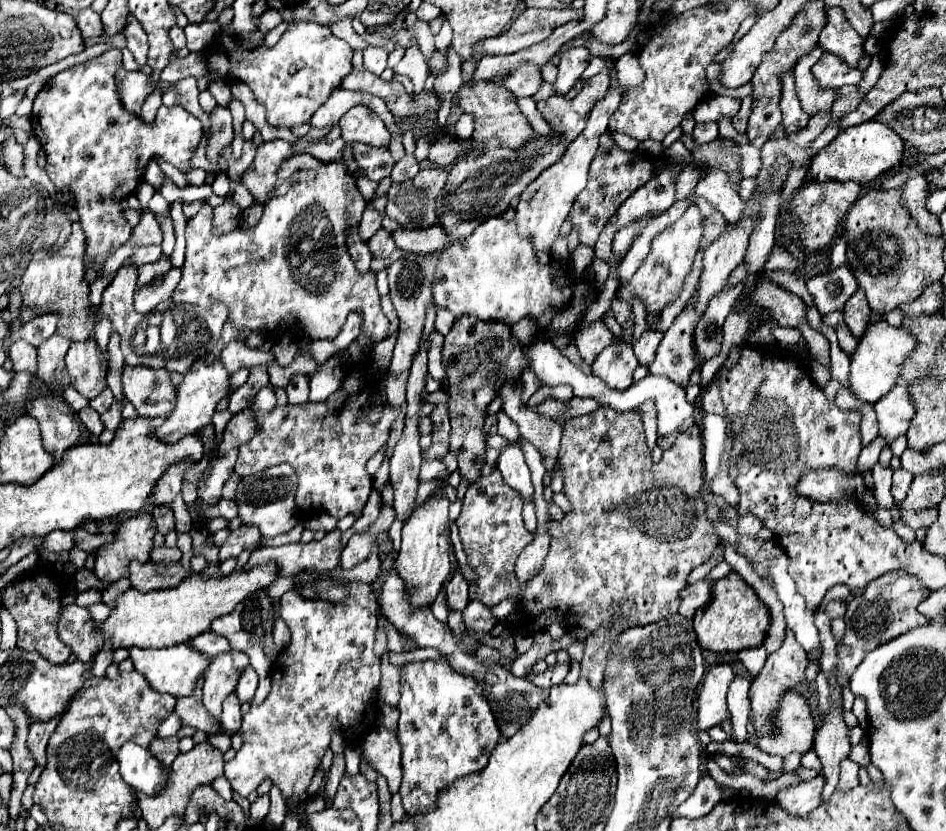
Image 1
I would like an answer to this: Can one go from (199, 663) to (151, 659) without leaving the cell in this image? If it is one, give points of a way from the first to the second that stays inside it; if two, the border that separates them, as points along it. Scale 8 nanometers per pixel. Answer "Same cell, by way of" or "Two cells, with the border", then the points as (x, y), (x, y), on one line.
Same cell, by way of (173, 660)

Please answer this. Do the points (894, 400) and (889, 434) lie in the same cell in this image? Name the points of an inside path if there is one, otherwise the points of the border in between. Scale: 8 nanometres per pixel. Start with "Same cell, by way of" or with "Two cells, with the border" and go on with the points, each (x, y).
Same cell, by way of (885, 417)

